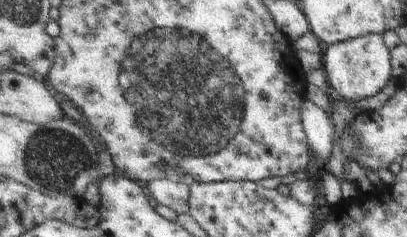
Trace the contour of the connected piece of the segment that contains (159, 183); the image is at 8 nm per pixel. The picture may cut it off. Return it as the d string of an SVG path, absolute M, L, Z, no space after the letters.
M162 178L152 180L145 186L149 188L153 198L155 198L159 204L175 210L177 214L189 214L191 190L187 184Z

